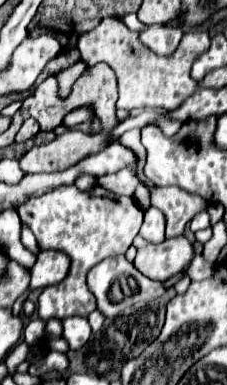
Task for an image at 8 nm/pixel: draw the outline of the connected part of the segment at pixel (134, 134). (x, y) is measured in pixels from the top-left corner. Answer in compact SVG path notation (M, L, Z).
M130 129L130 131L126 131L126 133L120 137L120 143L126 145L126 147L130 147L130 149L138 155L138 159L140 159L140 163L138 163L140 179L146 181L148 185L152 185L152 183L142 175L142 167L144 167L144 161L146 161L146 149L140 145L140 129Z

